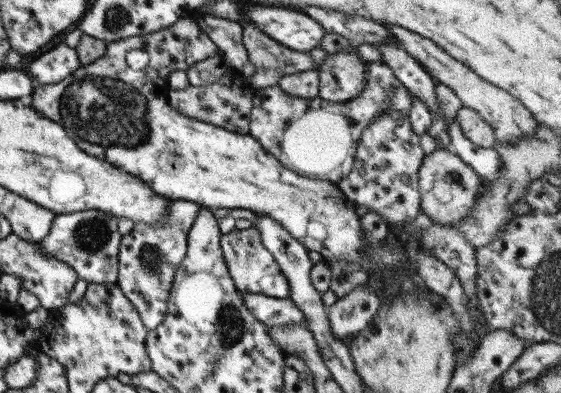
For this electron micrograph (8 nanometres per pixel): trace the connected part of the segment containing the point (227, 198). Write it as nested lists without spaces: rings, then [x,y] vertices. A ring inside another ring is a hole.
[[[197,16],[178,17],[168,28],[107,43],[105,52],[98,59],[79,67],[58,83],[42,85],[34,82],[32,95],[26,100],[26,105],[30,105],[46,119],[63,126],[63,130],[68,133],[68,137],[72,137],[80,151],[108,161],[110,165],[138,177],[156,195],[171,200],[196,202],[202,208],[249,209],[252,213],[263,213],[277,221],[290,237],[306,249],[319,253],[322,261],[326,263],[336,260],[362,267],[368,264],[371,267],[366,271],[368,282],[373,282],[378,290],[384,290],[384,279],[394,279],[399,294],[410,290],[415,296],[422,292],[432,292],[419,279],[415,279],[414,275],[411,281],[408,279],[408,271],[412,271],[412,265],[402,263],[398,248],[387,250],[385,242],[382,241],[377,251],[367,249],[359,224],[360,217],[354,213],[349,203],[345,203],[346,197],[336,182],[302,177],[283,167],[283,164],[249,134],[240,135],[226,131],[220,126],[186,117],[168,106],[167,94],[170,90],[167,75],[176,70],[185,72],[198,61],[212,57],[217,52],[212,40],[198,28]]]

